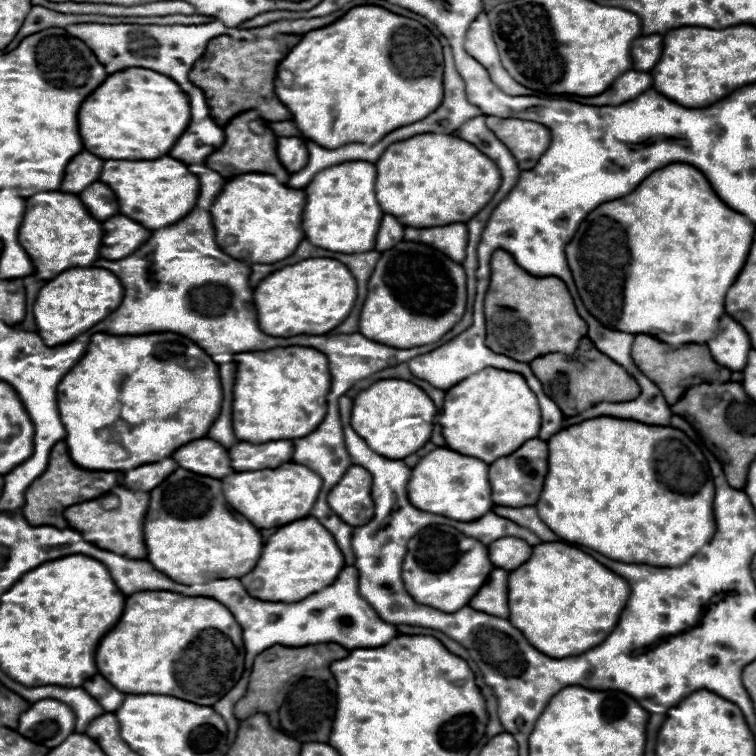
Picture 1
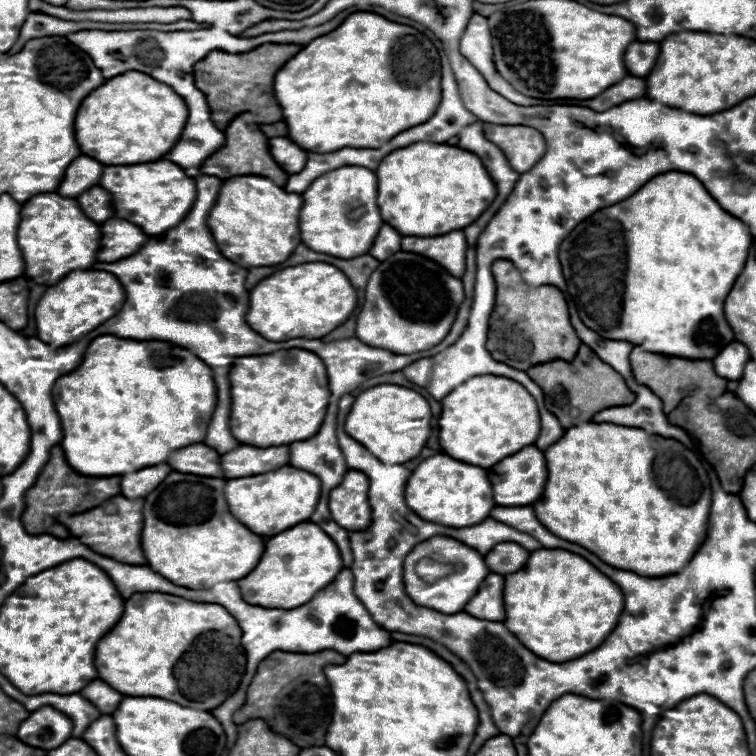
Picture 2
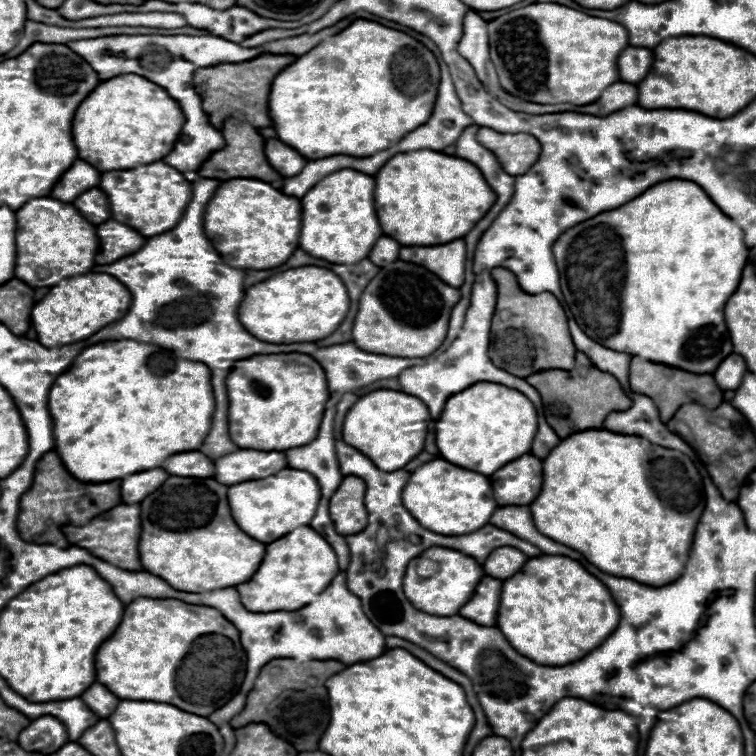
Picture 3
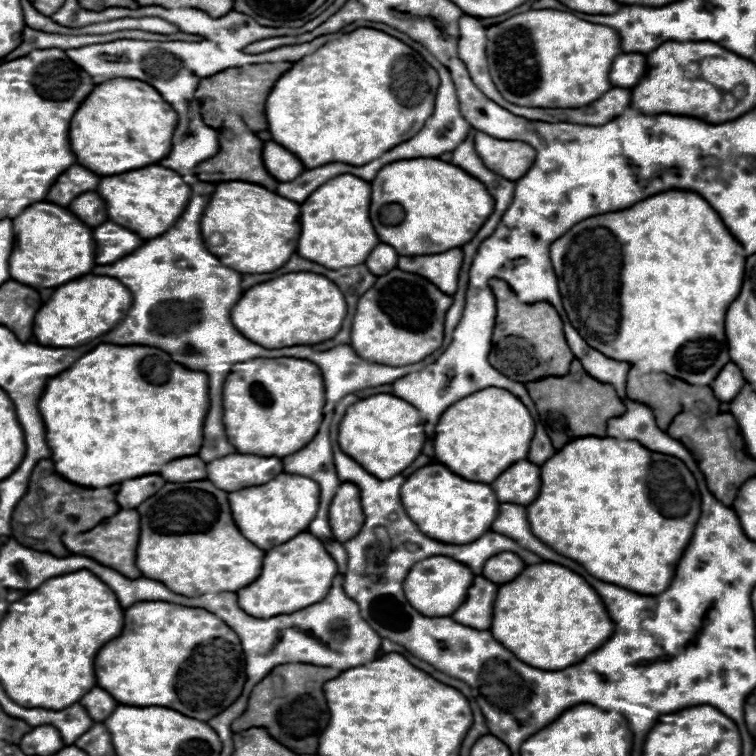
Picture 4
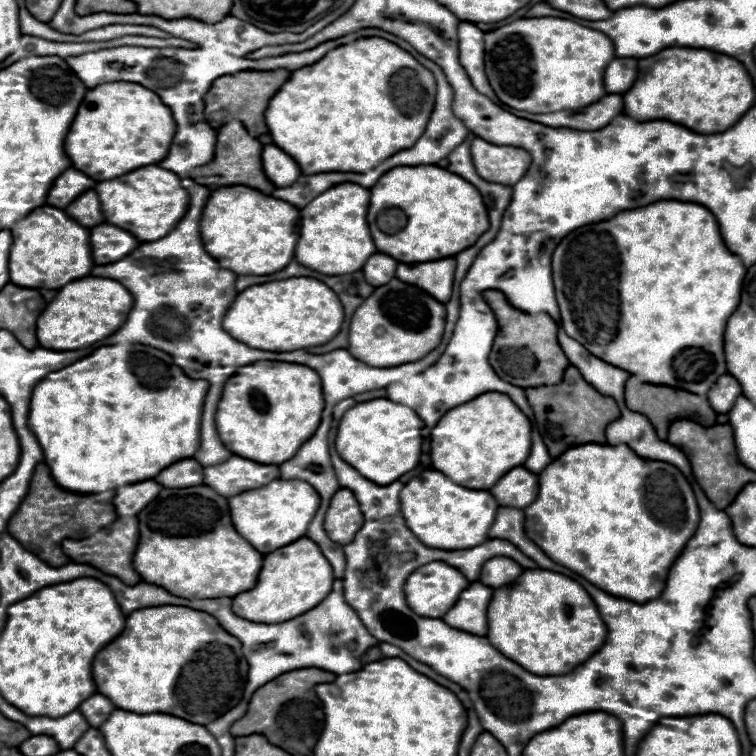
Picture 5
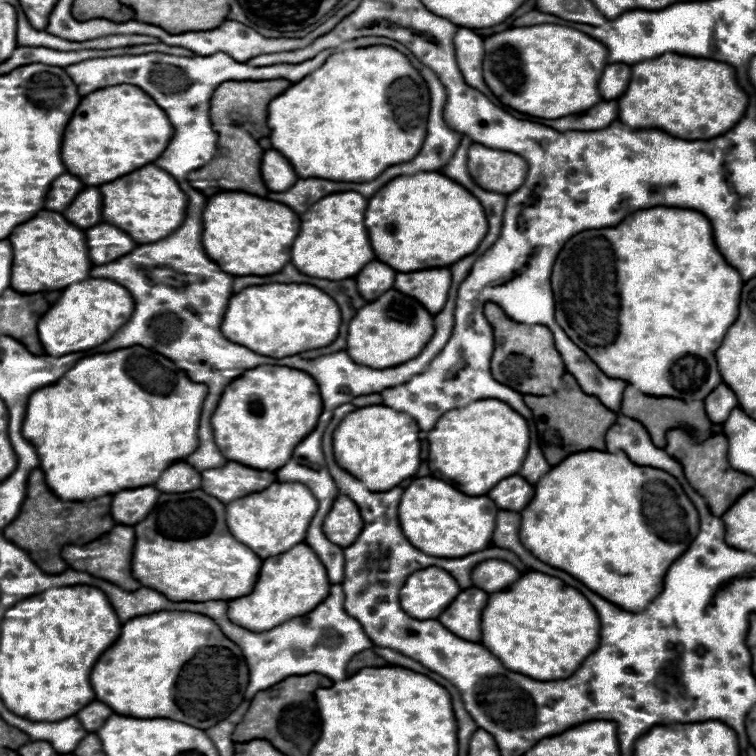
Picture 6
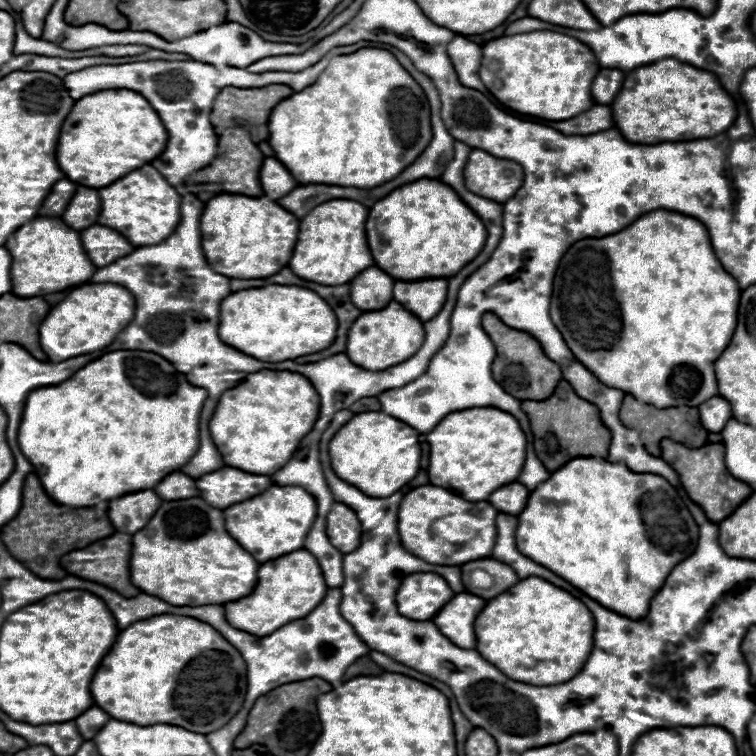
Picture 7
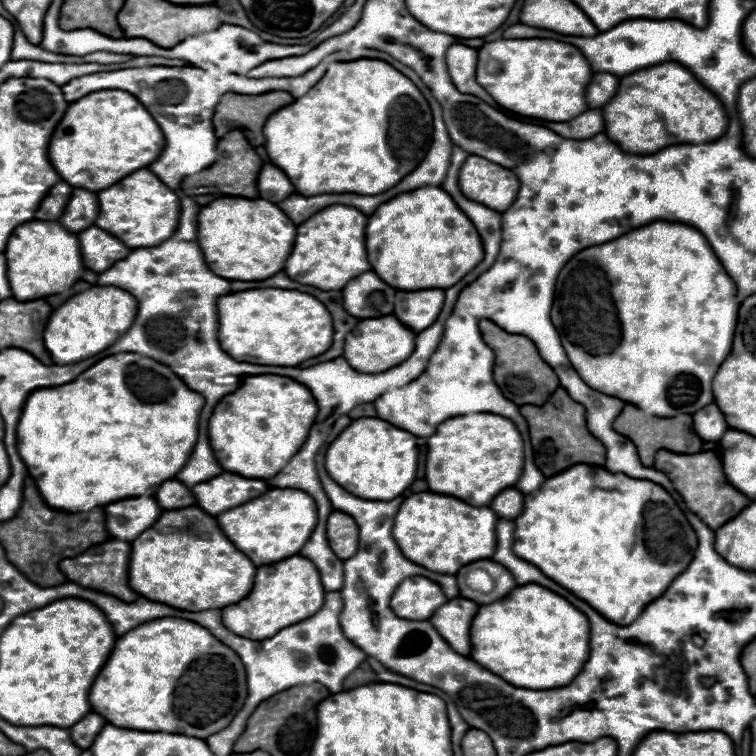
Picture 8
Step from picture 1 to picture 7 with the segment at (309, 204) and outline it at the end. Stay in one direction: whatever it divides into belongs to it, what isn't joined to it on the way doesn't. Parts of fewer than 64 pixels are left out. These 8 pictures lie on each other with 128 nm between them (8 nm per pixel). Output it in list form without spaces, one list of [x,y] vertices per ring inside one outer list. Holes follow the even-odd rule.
[[[334,198],[316,206],[308,216],[300,220],[298,242],[288,262],[290,270],[300,278],[328,286],[340,286],[356,278],[362,270],[374,264],[364,230],[366,218],[368,208],[356,200]]]

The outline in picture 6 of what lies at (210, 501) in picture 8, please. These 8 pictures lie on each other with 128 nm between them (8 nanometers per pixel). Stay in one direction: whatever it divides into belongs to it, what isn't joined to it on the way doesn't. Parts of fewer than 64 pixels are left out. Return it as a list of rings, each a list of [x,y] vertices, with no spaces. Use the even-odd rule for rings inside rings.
[[[228,462],[222,468],[202,470],[202,490],[210,496],[216,496],[218,500],[224,500],[224,504],[252,492],[260,492],[268,488],[268,484],[272,484],[274,480],[274,472],[248,468],[238,462]]]

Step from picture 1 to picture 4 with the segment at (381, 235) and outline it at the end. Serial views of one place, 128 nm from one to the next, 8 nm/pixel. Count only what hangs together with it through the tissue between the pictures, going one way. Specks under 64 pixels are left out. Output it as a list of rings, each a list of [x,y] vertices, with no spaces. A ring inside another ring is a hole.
[[[380,242],[380,246],[376,246],[376,252],[372,252],[372,256],[368,256],[366,260],[368,268],[372,268],[376,276],[382,276],[384,272],[390,272],[390,268],[396,268],[396,262],[398,262],[398,252],[384,242]]]

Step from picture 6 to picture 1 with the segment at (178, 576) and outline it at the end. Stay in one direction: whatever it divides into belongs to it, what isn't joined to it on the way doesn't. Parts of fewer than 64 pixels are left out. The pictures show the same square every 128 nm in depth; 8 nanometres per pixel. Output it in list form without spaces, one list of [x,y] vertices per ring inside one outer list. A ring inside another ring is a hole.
[[[184,468],[172,472],[150,492],[144,542],[148,548],[148,562],[182,584],[242,578],[256,566],[262,552],[258,528],[226,502],[222,482]]]

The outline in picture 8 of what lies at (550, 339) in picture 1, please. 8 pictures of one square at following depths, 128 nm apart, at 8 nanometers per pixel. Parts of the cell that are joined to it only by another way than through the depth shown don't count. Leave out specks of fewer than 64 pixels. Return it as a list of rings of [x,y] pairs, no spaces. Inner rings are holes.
[[[480,320],[480,332],[484,342],[494,350],[494,380],[500,386],[502,394],[512,400],[514,404],[544,404],[548,396],[560,386],[556,372],[540,358],[534,342],[520,334],[508,334],[500,326],[496,326],[490,320]]]

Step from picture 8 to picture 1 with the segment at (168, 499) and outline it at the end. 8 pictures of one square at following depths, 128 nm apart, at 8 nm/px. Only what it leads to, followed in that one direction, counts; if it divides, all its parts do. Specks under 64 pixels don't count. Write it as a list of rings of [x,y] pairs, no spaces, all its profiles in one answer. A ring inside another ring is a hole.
[[[210,438],[192,440],[184,448],[178,448],[172,458],[178,462],[180,468],[188,468],[192,472],[204,472],[206,476],[224,478],[232,474],[228,450]]]

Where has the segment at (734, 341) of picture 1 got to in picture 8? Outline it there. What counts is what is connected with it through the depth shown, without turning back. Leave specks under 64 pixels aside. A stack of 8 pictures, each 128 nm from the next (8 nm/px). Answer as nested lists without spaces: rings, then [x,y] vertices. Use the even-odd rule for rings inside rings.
[[[714,402],[700,408],[694,414],[694,430],[706,442],[718,442],[722,438],[722,434],[726,432],[726,428],[728,428],[726,418],[724,418],[724,414],[720,412],[720,408]]]

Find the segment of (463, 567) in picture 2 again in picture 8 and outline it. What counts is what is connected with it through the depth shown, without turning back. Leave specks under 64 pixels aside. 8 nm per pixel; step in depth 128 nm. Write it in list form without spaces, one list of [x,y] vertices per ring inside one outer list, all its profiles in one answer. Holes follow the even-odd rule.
[[[410,576],[392,594],[390,608],[396,616],[406,620],[428,620],[446,600],[436,582],[424,576]]]

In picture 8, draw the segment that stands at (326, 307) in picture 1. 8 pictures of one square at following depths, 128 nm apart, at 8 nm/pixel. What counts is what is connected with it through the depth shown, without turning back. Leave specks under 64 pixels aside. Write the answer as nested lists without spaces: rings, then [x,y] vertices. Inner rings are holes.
[[[284,288],[242,290],[220,296],[216,306],[220,324],[218,342],[234,360],[270,366],[296,366],[332,346],[332,316],[320,300],[306,292]]]

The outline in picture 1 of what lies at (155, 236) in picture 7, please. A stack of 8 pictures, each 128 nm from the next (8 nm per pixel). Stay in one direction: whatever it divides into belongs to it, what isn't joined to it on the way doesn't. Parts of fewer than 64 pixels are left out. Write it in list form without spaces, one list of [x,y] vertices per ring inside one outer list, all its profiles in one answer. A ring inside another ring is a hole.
[[[172,156],[156,160],[106,160],[100,182],[114,190],[120,214],[144,224],[148,230],[176,224],[196,206],[198,200],[198,176]]]

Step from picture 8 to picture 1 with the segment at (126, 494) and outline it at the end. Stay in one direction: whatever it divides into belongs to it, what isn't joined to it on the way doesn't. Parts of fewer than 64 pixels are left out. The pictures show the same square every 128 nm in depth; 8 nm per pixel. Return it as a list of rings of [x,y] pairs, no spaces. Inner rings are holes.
[[[92,334],[86,354],[58,384],[58,410],[74,464],[86,470],[128,470],[168,458],[180,446],[204,438],[220,414],[222,384],[218,370],[218,364],[182,334]]]

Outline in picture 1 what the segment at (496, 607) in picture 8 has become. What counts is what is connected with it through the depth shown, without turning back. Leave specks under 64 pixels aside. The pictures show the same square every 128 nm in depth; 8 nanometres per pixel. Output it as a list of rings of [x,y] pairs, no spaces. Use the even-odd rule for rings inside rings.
[[[542,542],[532,550],[528,562],[518,566],[508,576],[508,604],[510,622],[520,628],[526,640],[540,652],[552,658],[566,658],[568,654],[582,654],[586,648],[598,646],[618,624],[620,612],[630,596],[630,584],[614,574],[592,556],[566,542]]]

